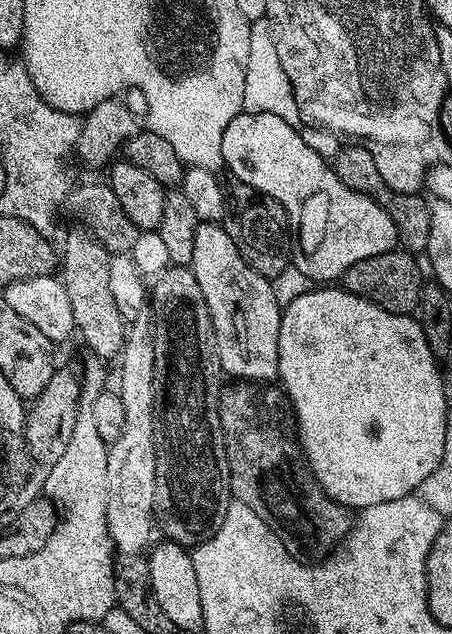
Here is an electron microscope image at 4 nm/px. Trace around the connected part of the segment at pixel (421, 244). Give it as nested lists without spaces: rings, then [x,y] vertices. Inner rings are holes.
[[[348,142],[344,149],[334,159],[334,167],[338,178],[350,186],[350,190],[358,190],[358,194],[366,194],[374,198],[390,214],[396,227],[396,238],[401,249],[413,254],[420,254],[427,249],[430,242],[430,204],[423,195],[415,192],[395,192],[382,182],[382,174],[378,174],[378,166],[374,166],[372,151],[359,142]]]

